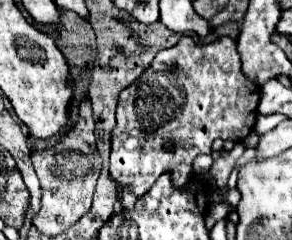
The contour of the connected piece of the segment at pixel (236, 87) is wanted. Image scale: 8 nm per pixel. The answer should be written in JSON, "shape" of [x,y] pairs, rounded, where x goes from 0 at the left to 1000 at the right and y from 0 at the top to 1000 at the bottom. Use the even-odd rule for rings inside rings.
{"shape":[[[627,150],[592,200],[551,208],[503,300],[490,300],[442,367],[408,392],[401,517],[380,558],[373,733],[401,775],[414,875],[449,867],[551,725],[579,725],[592,742],[592,775],[634,783],[668,733],[661,667],[682,642],[723,642],[723,600],[743,575],[818,592],[860,558],[880,500],[880,433],[887,358],[853,342],[853,325],[839,325],[825,300],[825,242],[798,158],[764,150],[729,183],[668,183],[661,158]],[[572,600],[586,600],[579,633],[565,625]]]}

